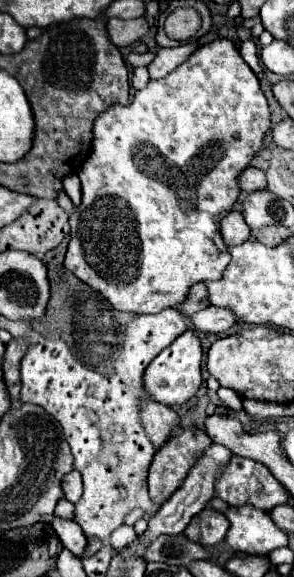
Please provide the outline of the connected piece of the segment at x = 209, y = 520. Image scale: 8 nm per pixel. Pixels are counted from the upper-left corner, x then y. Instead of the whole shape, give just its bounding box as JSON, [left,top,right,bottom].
[183,506,229,548]

